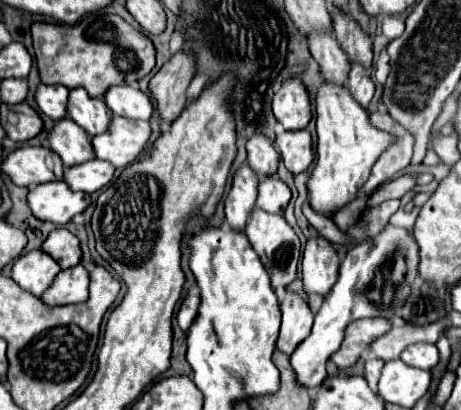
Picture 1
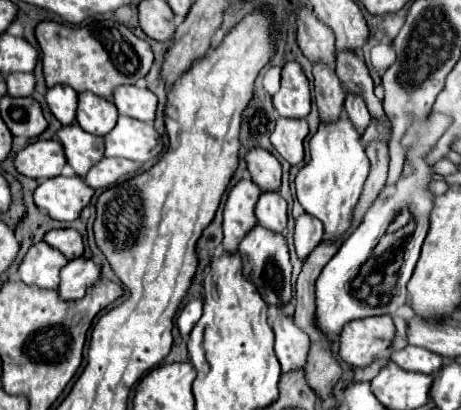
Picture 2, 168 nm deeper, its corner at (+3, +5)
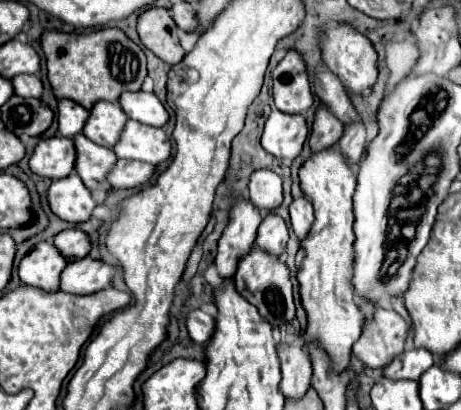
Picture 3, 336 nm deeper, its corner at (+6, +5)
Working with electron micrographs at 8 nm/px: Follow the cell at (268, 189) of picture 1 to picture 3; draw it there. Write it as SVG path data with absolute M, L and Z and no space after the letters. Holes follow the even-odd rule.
M275 212L265 214L265 218L259 226L257 246L273 256L281 256L287 246L287 240L289 240L289 230L287 230L287 224L283 222L283 218L279 218Z

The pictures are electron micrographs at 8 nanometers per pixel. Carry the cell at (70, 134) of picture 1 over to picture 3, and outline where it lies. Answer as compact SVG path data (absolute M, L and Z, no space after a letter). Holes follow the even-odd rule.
M83 134L75 136L73 142L77 148L75 170L81 176L83 184L89 190L111 192L111 186L107 182L107 174L109 174L109 168L113 168L113 164L117 162L117 156L113 156L113 150L93 144Z

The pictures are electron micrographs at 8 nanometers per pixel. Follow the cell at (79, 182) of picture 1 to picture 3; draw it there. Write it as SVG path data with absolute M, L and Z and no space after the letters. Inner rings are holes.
M117 160L115 168L109 174L109 184L113 188L137 188L149 184L153 172L155 172L153 164L137 160Z

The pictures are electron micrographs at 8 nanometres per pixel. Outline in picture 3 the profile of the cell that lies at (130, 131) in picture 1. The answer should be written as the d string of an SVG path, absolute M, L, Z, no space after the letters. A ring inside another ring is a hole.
M129 120L113 152L117 154L117 158L141 160L157 166L171 156L171 140L163 128L153 128Z

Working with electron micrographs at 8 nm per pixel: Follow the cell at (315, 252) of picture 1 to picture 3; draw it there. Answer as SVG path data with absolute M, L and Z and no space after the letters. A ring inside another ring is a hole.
M305 196L293 198L293 202L289 206L289 214L291 214L291 224L293 224L295 234L303 240L309 234L311 224L313 224L313 206L311 206L311 202Z

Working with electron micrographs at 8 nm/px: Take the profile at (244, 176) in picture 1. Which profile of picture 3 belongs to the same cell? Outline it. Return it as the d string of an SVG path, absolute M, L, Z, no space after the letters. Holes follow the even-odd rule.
M237 200L229 214L229 224L219 240L219 254L215 266L223 278L233 278L237 270L237 260L247 256L257 238L257 228L261 224L261 212L253 208L249 200Z

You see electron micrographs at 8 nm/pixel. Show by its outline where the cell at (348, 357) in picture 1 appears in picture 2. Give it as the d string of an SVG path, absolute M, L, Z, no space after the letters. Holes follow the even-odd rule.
M372 316L352 320L340 334L340 360L350 366L368 366L372 358L386 352L394 338L394 322L390 316Z

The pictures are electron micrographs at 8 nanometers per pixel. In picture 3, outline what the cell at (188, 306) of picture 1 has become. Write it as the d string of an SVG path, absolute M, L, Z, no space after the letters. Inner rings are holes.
M191 310L185 318L189 336L197 344L207 344L215 332L215 318L205 314L203 310Z

